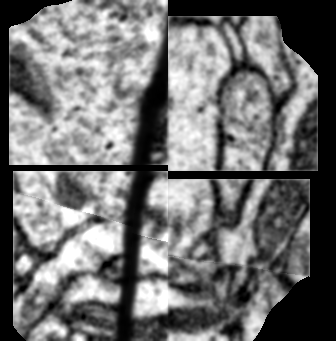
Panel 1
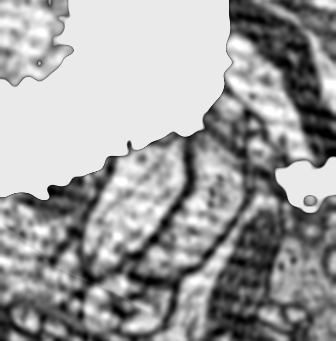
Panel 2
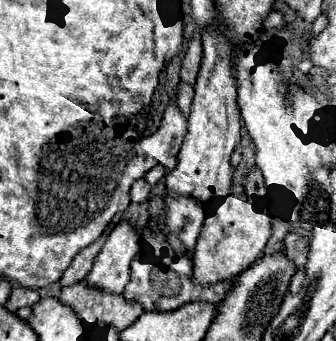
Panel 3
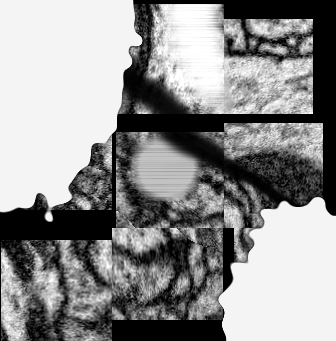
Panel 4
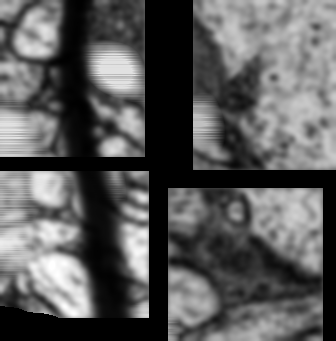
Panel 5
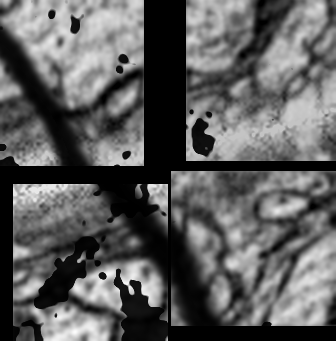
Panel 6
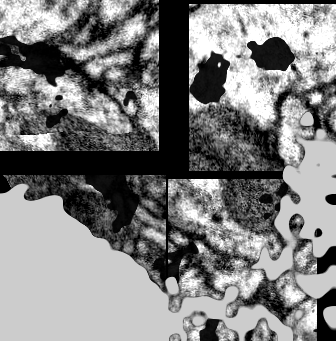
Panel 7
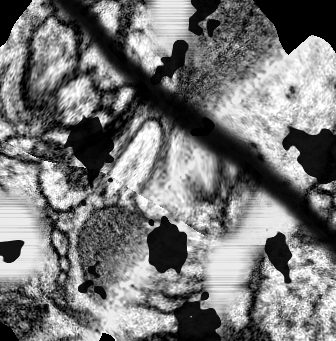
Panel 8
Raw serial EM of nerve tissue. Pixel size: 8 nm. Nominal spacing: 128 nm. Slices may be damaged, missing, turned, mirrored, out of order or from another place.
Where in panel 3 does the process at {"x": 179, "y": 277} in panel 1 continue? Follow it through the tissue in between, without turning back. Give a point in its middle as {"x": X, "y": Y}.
{"x": 255, "y": 184}

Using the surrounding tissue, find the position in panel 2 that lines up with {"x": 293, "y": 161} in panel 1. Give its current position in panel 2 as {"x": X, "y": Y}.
{"x": 214, "y": 290}

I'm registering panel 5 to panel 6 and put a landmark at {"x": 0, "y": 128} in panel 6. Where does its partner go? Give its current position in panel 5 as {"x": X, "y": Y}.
{"x": 203, "y": 50}

